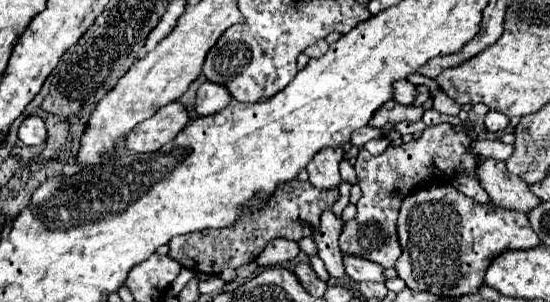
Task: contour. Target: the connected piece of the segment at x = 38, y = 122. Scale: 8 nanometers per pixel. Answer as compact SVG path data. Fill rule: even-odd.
M29 115L21 125L19 125L19 139L25 145L41 145L47 139L47 127L45 119L39 115Z

